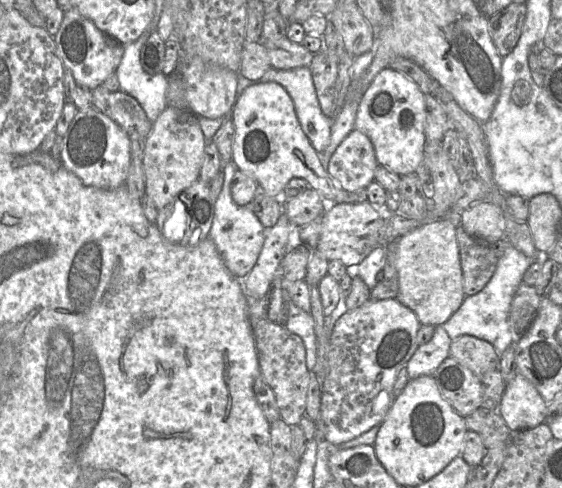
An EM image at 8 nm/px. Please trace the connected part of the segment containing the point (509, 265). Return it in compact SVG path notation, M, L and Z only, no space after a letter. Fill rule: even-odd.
M509 244L504 255L499 258L497 268L488 284L477 294L466 296L460 308L443 324L452 340L464 335L471 335L490 342L500 355L513 343L516 343L509 326L509 311L513 298L524 283L526 270L537 259L530 258Z

